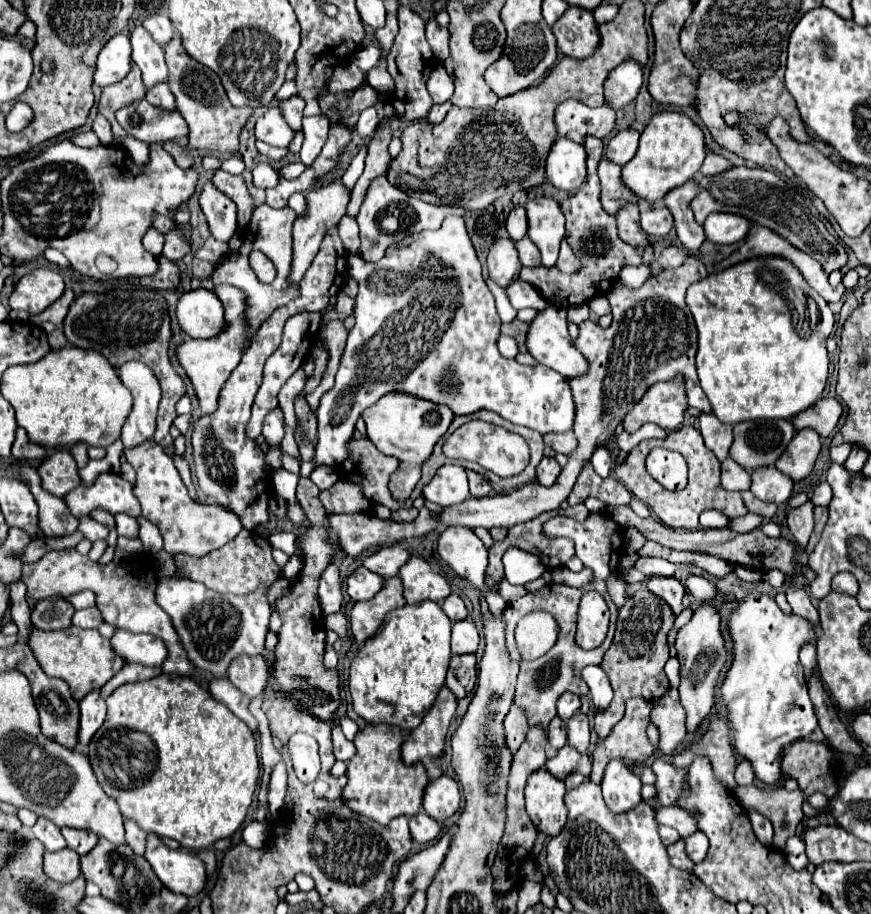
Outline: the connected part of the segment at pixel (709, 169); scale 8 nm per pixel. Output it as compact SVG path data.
M709 153L707 157L705 157L705 163L701 165L701 175L715 175L715 173L723 173L725 169L729 169L731 167L731 163L727 161L727 159L723 159L721 155L713 155L713 153Z

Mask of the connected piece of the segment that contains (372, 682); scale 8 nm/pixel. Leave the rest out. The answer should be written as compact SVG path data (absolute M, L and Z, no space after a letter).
M433 601L403 605L389 611L377 635L359 647L349 669L355 713L367 723L391 723L405 731L415 729L445 685L451 657L449 639L451 621Z

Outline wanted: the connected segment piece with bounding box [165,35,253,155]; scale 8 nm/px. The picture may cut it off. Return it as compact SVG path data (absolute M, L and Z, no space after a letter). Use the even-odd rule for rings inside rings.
M175 35L167 45L165 45L165 59L169 67L169 89L175 95L177 109L185 117L189 125L189 145L199 149L199 151L217 151L217 153L237 153L239 149L239 133L241 127L247 123L253 111L243 111L237 109L229 103L225 89L221 85L221 79L217 73L195 61L183 47L181 37Z

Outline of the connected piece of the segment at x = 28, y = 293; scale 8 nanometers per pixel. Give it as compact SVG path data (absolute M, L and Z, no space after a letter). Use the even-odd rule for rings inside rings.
M35 269L19 279L9 297L11 309L23 309L29 315L39 315L55 299L63 295L63 277L51 269Z

